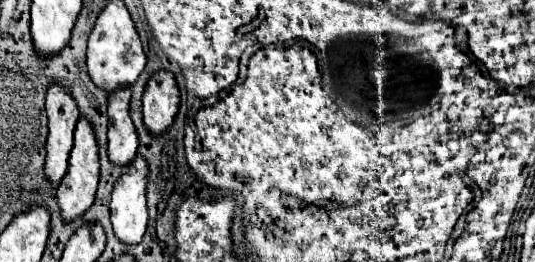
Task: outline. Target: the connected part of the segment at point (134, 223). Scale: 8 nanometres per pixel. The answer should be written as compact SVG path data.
M136 155L136 159L126 167L126 173L122 173L112 191L110 211L114 233L126 245L138 245L146 231L146 183L148 163L144 161L144 157Z

